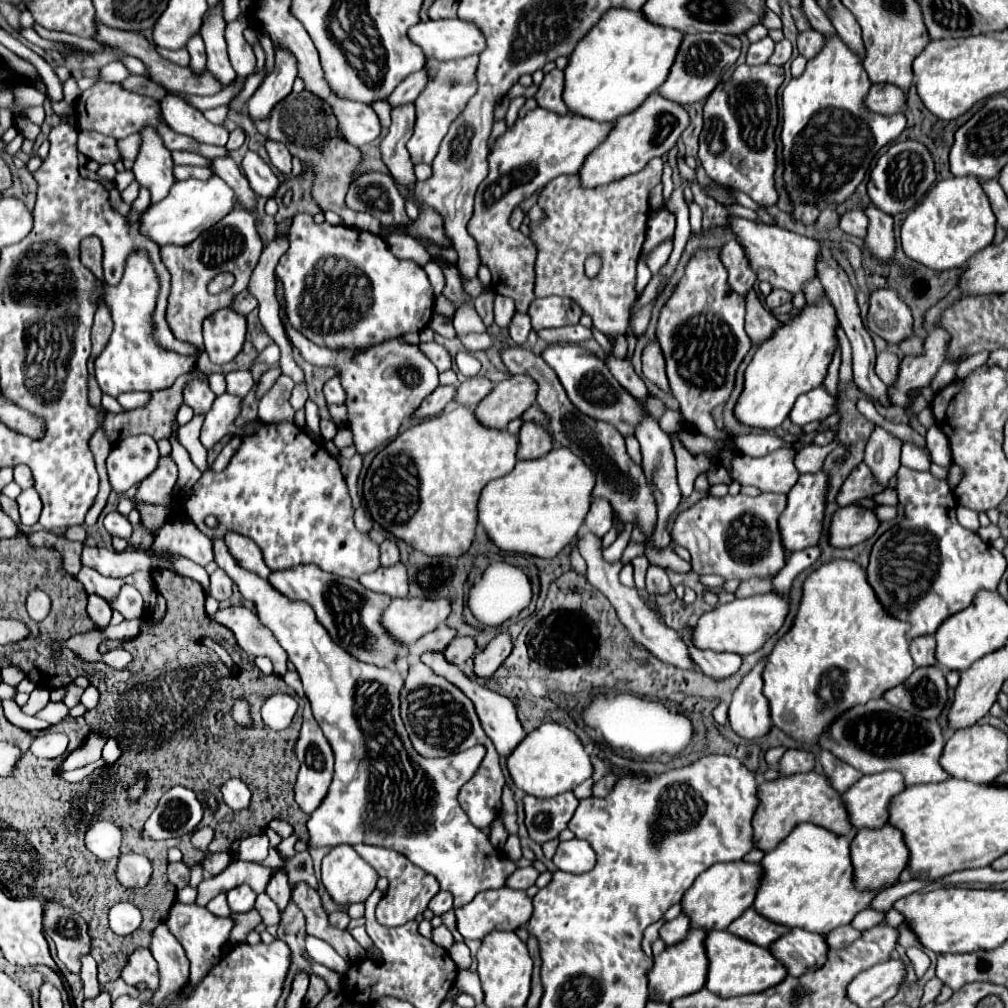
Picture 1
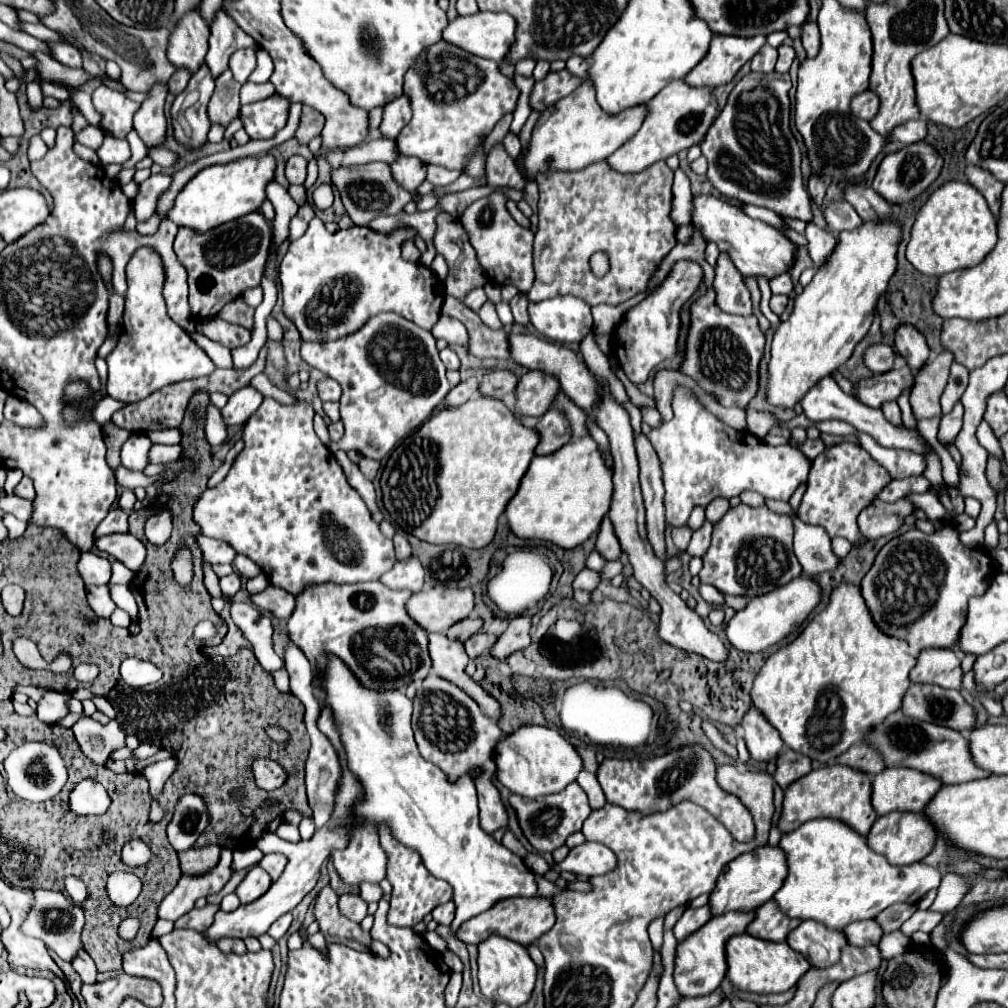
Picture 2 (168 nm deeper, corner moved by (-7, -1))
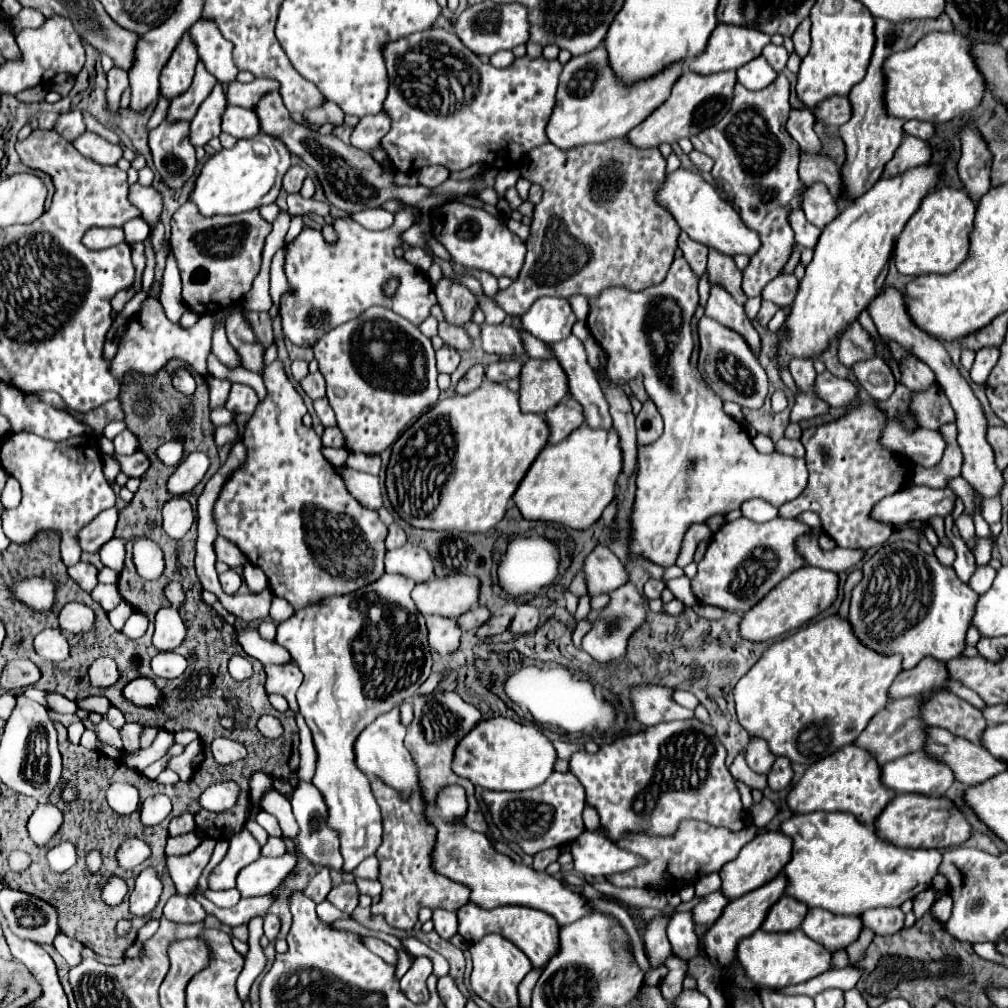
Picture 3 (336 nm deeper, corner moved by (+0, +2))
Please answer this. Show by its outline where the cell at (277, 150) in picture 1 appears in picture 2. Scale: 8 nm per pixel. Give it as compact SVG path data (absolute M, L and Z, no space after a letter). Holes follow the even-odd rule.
M300 155L290 157L286 163L286 179L292 185L302 185L306 179L306 165L308 165L308 161L304 157L300 157Z

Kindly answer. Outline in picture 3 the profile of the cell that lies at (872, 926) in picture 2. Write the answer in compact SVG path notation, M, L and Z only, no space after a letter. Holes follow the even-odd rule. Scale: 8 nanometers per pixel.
M875 908L871 912L863 912L861 922L865 930L875 932L877 936L887 936L901 930L903 918L905 916L899 908Z

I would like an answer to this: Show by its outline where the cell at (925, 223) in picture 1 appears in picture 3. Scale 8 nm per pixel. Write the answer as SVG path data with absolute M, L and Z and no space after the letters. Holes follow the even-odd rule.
M945 186L929 192L897 238L897 248L893 250L897 270L907 276L955 272L955 268L959 268L971 252L969 234L973 230L975 212L977 204L967 196L963 188Z

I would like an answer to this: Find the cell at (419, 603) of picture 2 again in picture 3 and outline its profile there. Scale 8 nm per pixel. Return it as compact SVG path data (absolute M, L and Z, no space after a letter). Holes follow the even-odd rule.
M447 576L421 582L413 588L411 598L423 616L437 614L457 620L479 598L479 580L475 576Z

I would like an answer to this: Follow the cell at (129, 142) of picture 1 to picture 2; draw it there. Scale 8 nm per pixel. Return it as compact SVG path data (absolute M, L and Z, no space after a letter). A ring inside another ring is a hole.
M108 137L108 139L104 139L102 147L96 149L96 155L102 165L126 163L130 159L130 147L128 147L128 141L124 141L124 139Z

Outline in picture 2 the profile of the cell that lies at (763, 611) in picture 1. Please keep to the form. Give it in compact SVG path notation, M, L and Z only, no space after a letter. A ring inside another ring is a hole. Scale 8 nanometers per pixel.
M798 575L798 579L792 579L790 583L770 591L770 595L758 595L754 597L742 611L738 611L730 623L726 625L726 637L728 641L740 649L740 651L748 651L748 653L756 653L756 651L766 651L768 647L776 645L778 641L782 641L786 635L790 635L792 631L796 631L804 619L812 613L812 609L818 605L820 601L820 583L806 577L806 575Z

